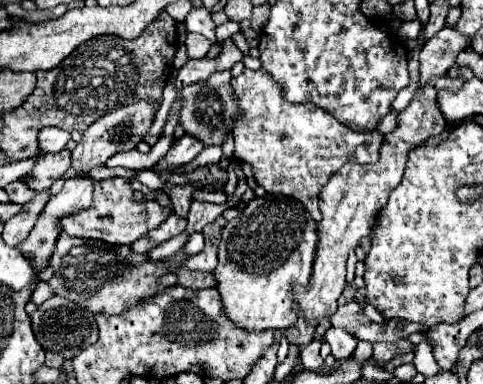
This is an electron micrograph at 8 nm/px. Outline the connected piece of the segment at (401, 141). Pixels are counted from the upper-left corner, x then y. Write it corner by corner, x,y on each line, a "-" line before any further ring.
437,79
433,87
425,87
425,91
417,91
413,101
405,111
399,113
397,127
389,135
385,135
385,147
381,147
381,163
377,167
369,167
369,171
357,171
357,167
345,167
345,171
337,171
333,179
321,191
321,247
317,247
317,263
313,263
313,279
305,291
297,291
297,303
301,307
299,321
287,329
287,341
303,347
313,341
313,333
317,323
323,317
331,317
337,311
337,299
345,289
345,265
351,251
355,251
363,237
371,235
371,227
377,219
377,213
385,207
389,193
401,183
405,163
409,151
423,145
429,137
439,135
445,129
445,117
437,107
437,91
441,87
461,87
463,79

